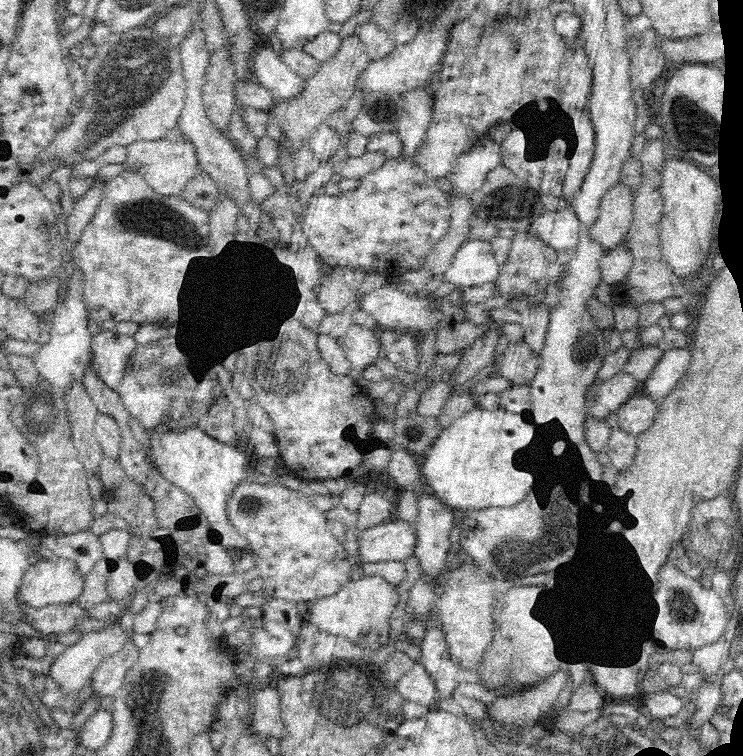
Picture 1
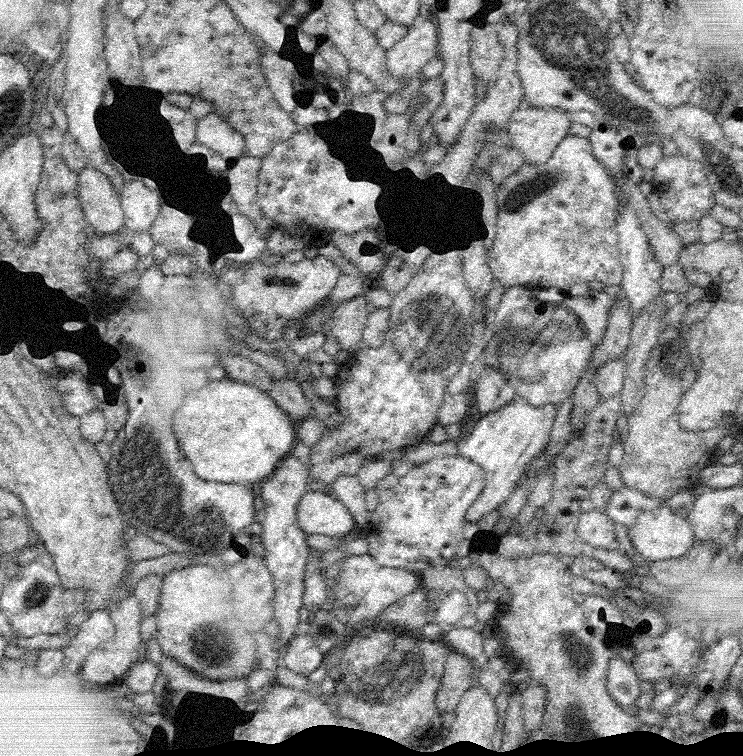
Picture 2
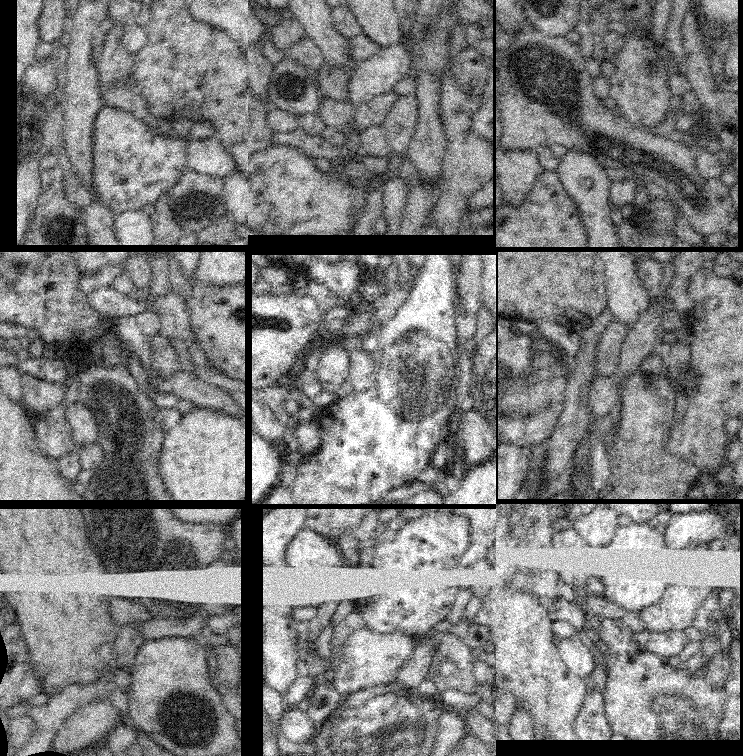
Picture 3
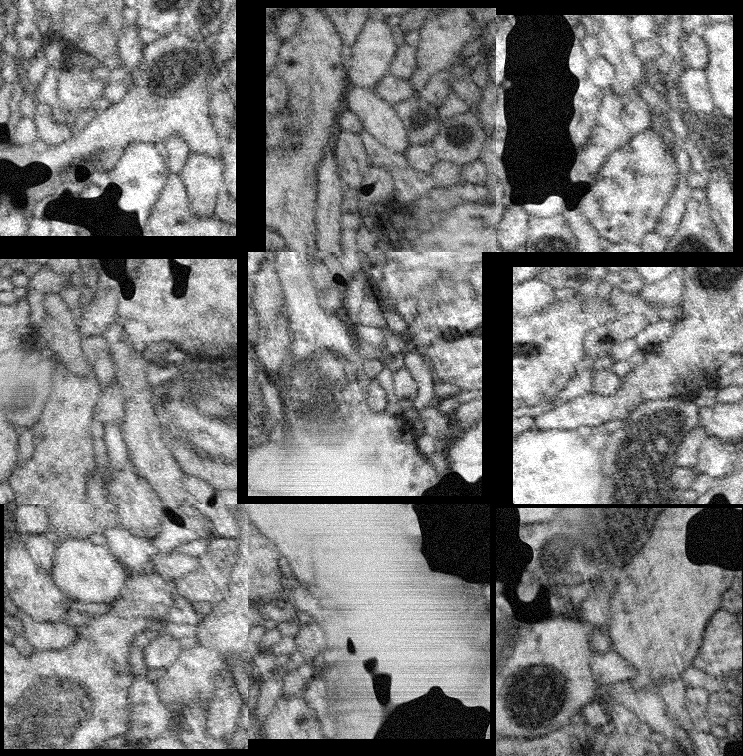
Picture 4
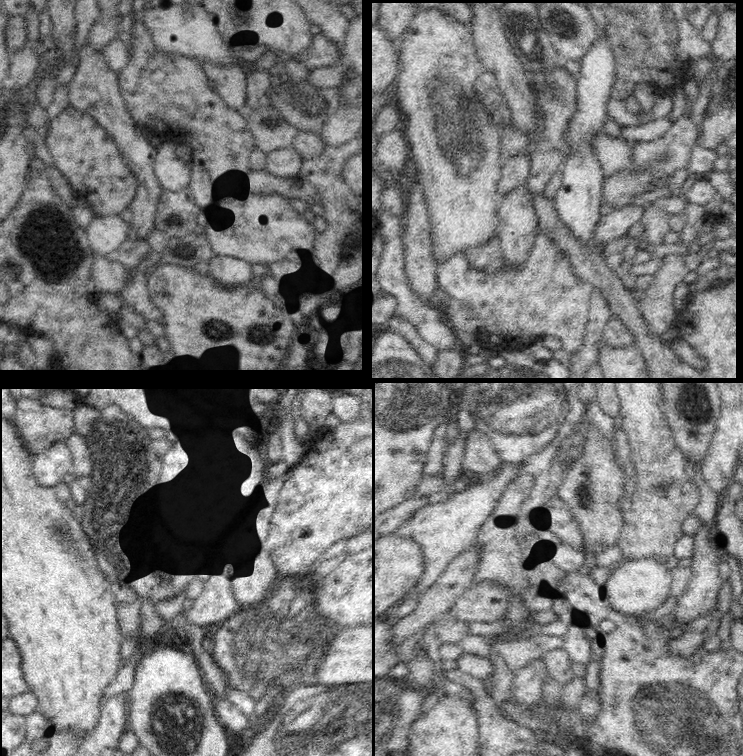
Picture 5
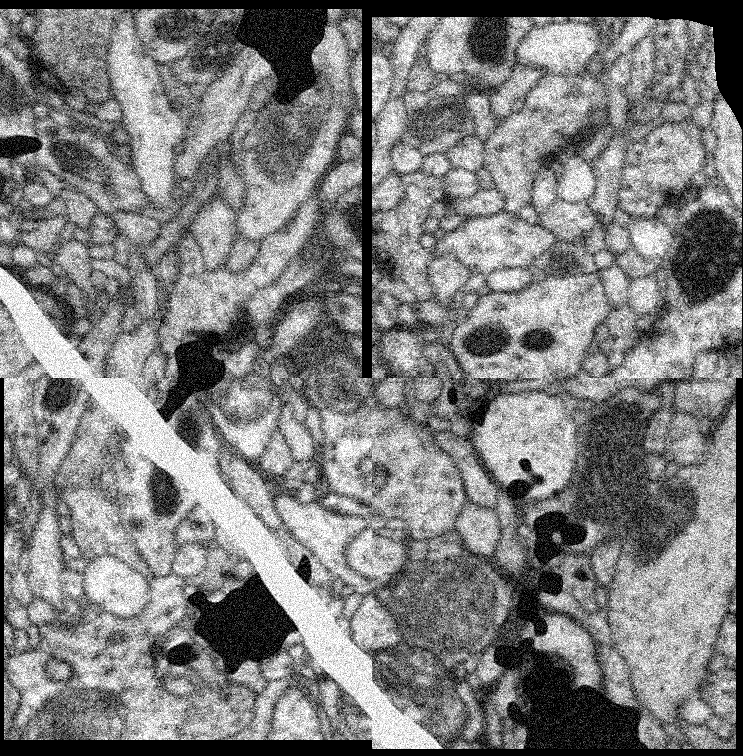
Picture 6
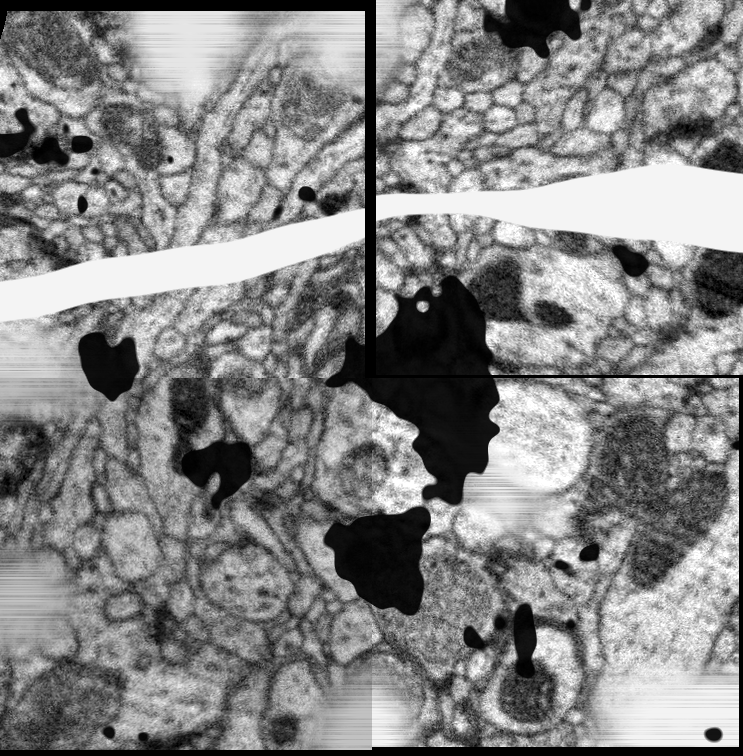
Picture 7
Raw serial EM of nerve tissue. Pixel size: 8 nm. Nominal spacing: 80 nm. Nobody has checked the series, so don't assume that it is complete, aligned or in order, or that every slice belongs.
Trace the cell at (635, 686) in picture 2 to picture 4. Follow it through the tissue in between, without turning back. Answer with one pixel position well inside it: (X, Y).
(150, 718)

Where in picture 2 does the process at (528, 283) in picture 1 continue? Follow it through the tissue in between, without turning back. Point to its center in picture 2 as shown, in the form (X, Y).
(171, 227)

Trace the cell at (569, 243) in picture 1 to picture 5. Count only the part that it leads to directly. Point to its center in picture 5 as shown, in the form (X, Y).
(103, 235)

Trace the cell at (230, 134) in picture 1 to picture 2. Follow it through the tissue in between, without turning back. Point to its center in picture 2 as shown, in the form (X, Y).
(459, 9)

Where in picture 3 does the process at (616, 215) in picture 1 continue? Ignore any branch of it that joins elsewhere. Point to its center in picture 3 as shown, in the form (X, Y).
(99, 221)

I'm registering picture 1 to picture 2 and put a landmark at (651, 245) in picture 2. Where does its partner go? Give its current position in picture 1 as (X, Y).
(55, 289)

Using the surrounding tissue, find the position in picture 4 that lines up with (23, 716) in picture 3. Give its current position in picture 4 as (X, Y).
(698, 689)

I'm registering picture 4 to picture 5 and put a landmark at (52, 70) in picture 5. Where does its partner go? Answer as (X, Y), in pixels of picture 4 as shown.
(669, 90)

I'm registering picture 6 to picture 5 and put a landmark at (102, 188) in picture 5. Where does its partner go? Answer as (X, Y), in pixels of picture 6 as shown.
(647, 197)

